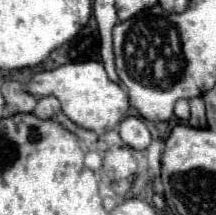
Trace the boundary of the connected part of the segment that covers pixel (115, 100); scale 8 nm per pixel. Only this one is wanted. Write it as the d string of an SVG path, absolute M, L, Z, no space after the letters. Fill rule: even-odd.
M89 60L89 62L75 62L75 64L65 64L55 70L43 70L37 72L29 82L27 82L27 92L45 98L45 96L55 96L61 102L63 114L77 126L85 130L93 130L97 134L105 134L113 130L121 118L125 118L125 112L129 108L129 96L121 88L121 84L113 84L107 78L107 72L101 62Z

